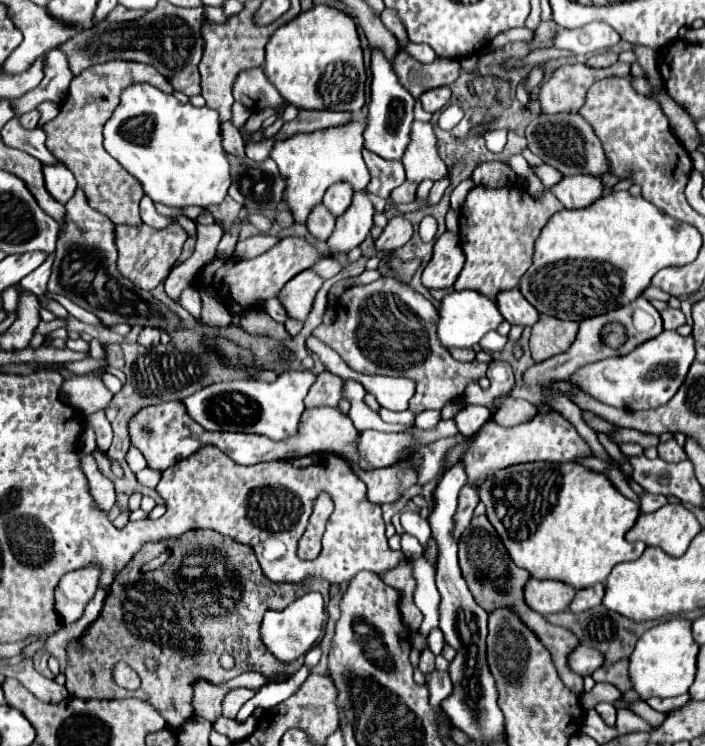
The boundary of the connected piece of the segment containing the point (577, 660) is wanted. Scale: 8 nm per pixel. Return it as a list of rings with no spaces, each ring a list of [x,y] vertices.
[[[578,646],[572,654],[570,654],[570,666],[574,672],[578,672],[580,676],[590,676],[596,668],[600,668],[604,664],[604,658],[598,650],[588,648],[588,646]]]

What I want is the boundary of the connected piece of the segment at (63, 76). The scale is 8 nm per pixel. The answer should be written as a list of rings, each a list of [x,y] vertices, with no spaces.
[[[58,48],[50,50],[44,56],[44,78],[38,84],[38,88],[26,92],[18,100],[12,100],[16,116],[22,116],[22,114],[38,108],[46,100],[62,102],[70,80],[72,80],[72,72],[68,70],[68,60],[66,60],[64,52],[60,52]]]

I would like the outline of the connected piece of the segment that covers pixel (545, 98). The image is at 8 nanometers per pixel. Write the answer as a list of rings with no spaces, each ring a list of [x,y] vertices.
[[[616,62],[608,68],[590,68],[586,64],[566,64],[540,90],[540,114],[576,114],[586,102],[588,88],[608,76],[630,74],[630,64]]]

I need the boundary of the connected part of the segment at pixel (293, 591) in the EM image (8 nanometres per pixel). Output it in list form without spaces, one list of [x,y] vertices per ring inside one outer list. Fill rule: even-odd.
[[[190,530],[176,540],[162,540],[162,542],[148,542],[134,554],[134,558],[122,568],[122,572],[116,576],[114,584],[110,586],[110,592],[104,600],[104,608],[98,616],[98,620],[90,626],[88,636],[82,642],[82,648],[78,648],[78,642],[72,642],[68,648],[68,668],[66,668],[66,690],[70,696],[82,698],[82,700],[104,700],[104,698],[140,698],[150,702],[166,720],[166,726],[172,730],[178,730],[186,720],[194,716],[192,710],[192,684],[200,678],[222,684],[246,670],[262,672],[264,676],[276,676],[276,674],[296,674],[302,666],[302,658],[296,662],[278,662],[270,650],[266,650],[264,642],[260,640],[260,622],[264,618],[266,610],[284,610],[294,598],[300,598],[308,592],[322,592],[322,596],[328,600],[328,588],[322,578],[306,578],[298,584],[276,584],[270,582],[254,556],[254,550],[246,544],[240,544],[232,540],[230,536],[222,536],[214,530]],[[168,550],[170,558],[164,566],[152,572],[140,572],[142,564],[156,558],[160,552]],[[230,654],[234,656],[234,668],[224,670],[220,666],[220,656]],[[144,658],[156,658],[160,662],[156,672],[148,672],[144,666]],[[116,662],[126,662],[132,666],[142,686],[134,692],[124,690],[114,684],[112,668]]]

